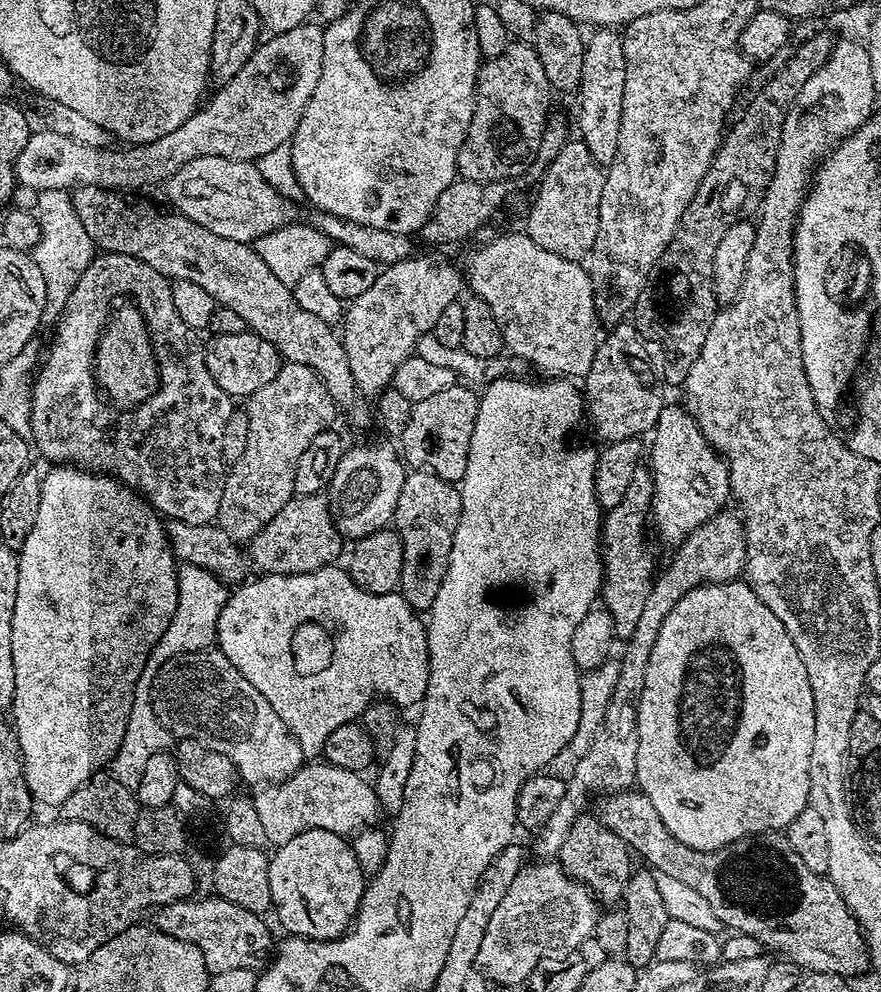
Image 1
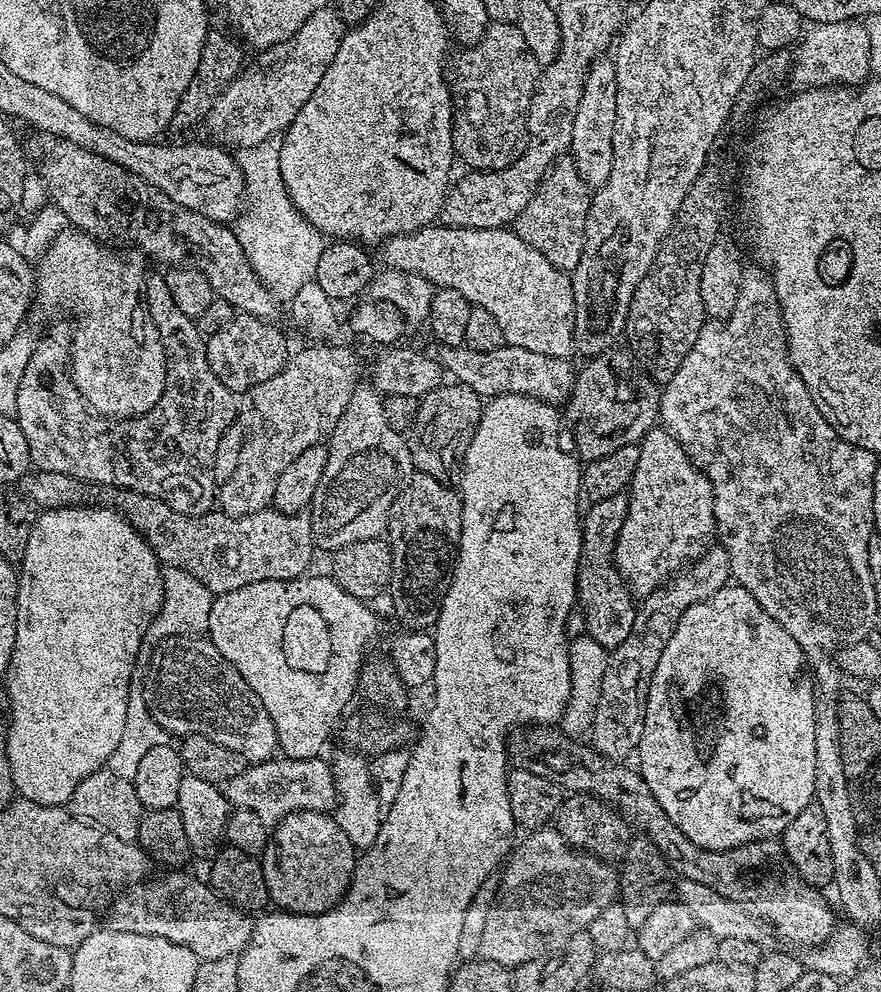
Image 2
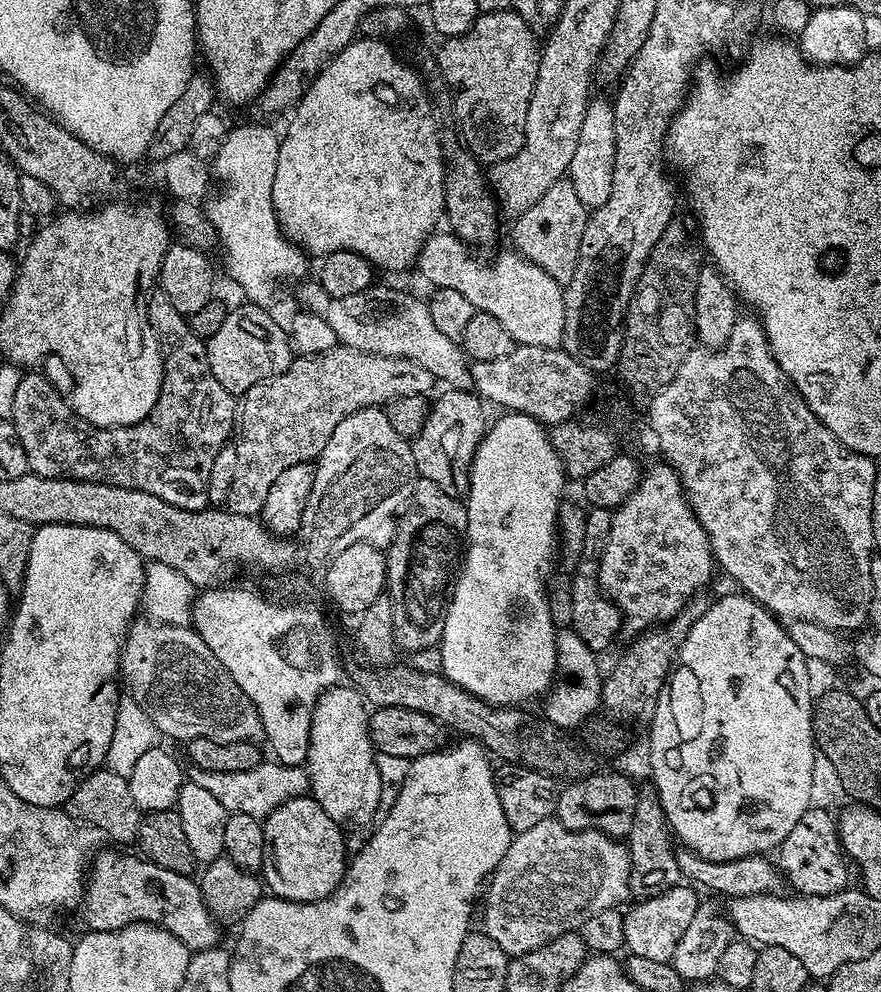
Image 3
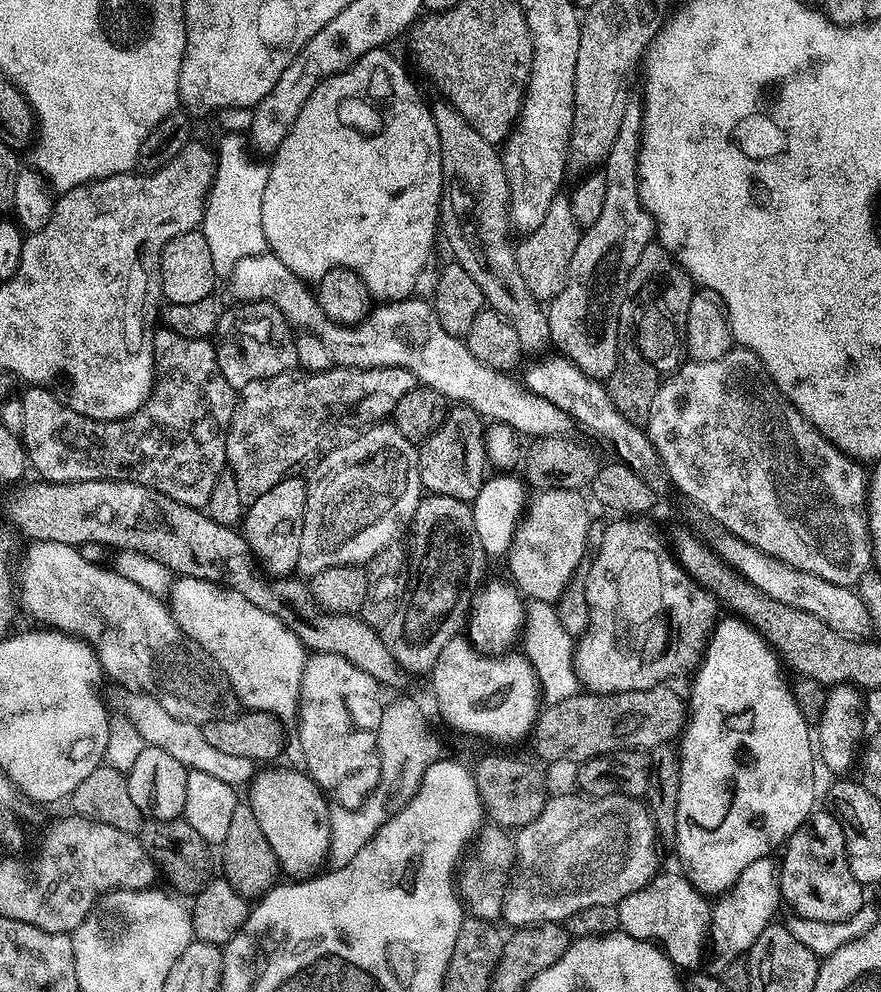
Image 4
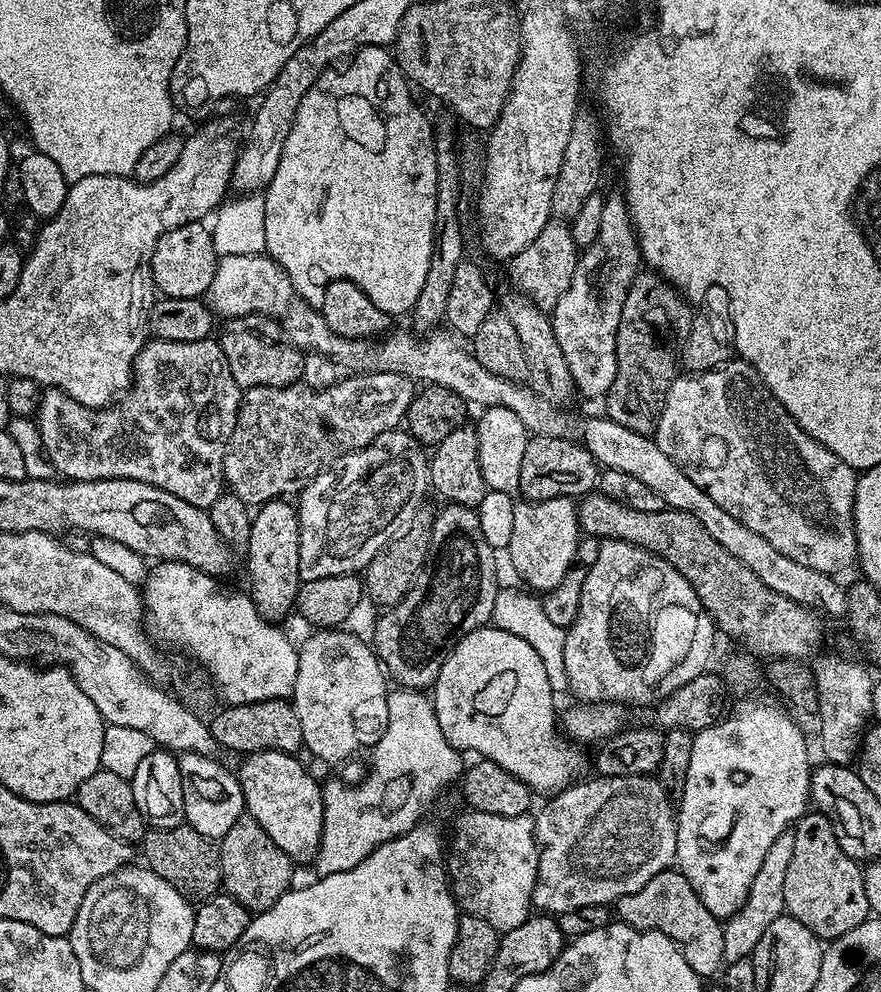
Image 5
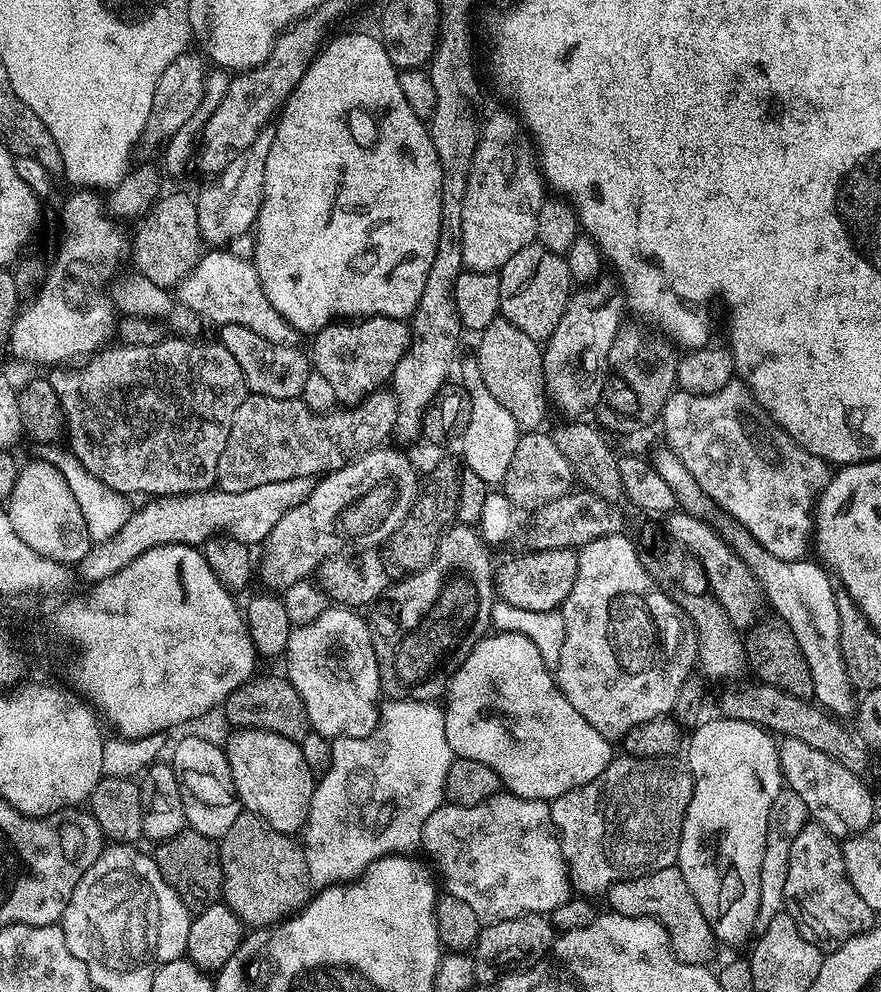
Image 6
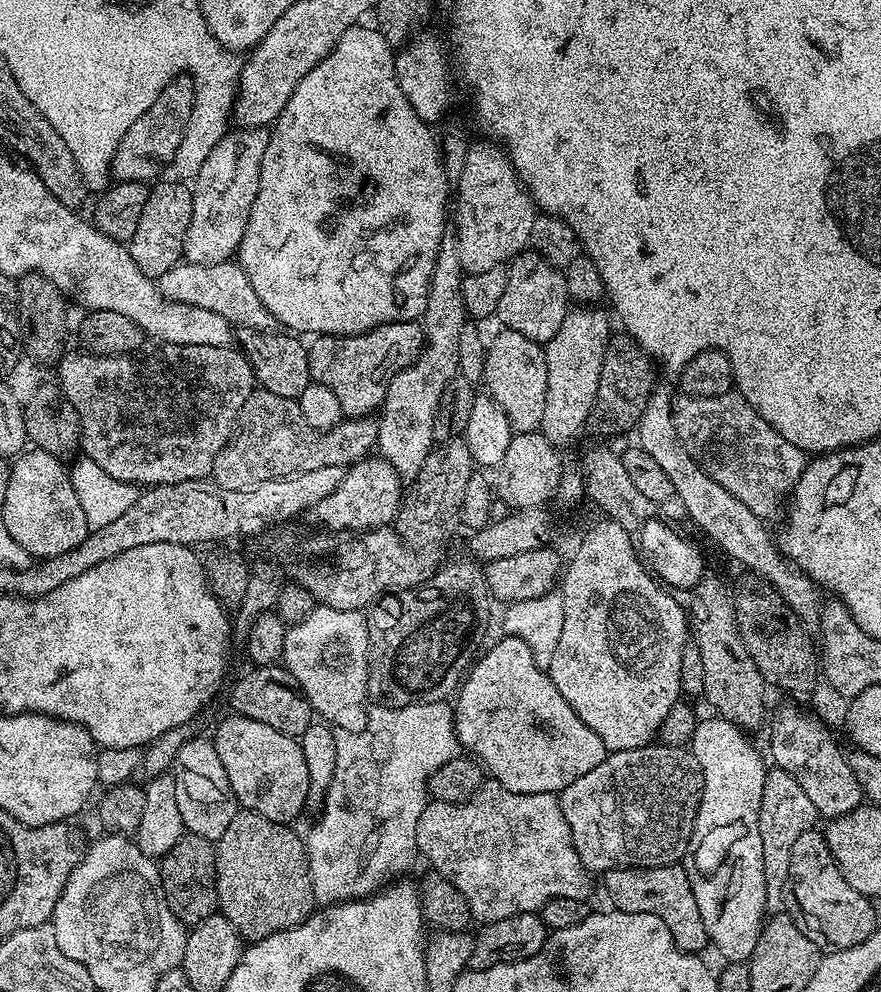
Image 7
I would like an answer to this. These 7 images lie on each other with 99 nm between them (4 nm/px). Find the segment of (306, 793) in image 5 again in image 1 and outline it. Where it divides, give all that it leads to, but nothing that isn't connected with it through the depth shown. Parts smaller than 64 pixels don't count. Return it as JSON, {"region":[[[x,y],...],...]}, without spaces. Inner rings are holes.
{"region":[[[305,828],[271,853],[268,869],[272,908],[288,936],[335,940],[348,931],[360,909],[366,873],[360,869],[351,843],[345,837]]]}

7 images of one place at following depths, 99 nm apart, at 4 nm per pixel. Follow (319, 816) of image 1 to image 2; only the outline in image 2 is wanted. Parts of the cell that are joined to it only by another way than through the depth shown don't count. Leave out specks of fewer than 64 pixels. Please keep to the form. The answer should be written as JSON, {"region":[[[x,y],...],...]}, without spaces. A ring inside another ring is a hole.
{"region":[[[324,758],[264,760],[261,764],[245,767],[242,774],[223,785],[222,791],[233,809],[250,810],[250,814],[258,814],[269,826],[295,812],[328,812],[336,802],[331,765]]]}

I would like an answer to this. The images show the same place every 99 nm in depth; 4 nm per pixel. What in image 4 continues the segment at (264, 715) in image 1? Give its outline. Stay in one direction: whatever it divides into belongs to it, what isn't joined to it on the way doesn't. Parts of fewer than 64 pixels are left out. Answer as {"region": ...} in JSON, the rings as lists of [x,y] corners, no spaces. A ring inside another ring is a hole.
{"region":[[[37,540],[29,543],[26,548],[26,553],[23,559],[18,578],[18,600],[24,608],[33,616],[33,621],[39,622],[41,625],[49,626],[54,630],[67,632],[79,636],[88,641],[95,650],[96,656],[100,660],[100,667],[103,675],[108,676],[116,684],[121,684],[124,688],[129,688],[127,691],[132,694],[140,693],[156,700],[158,706],[162,710],[166,710],[166,714],[170,714],[170,718],[176,718],[182,722],[190,724],[199,724],[203,726],[206,723],[214,722],[215,720],[231,720],[241,711],[242,705],[236,691],[230,686],[230,682],[226,678],[226,674],[217,666],[216,660],[208,651],[198,642],[194,642],[194,638],[190,638],[185,632],[182,632],[176,625],[176,620],[172,616],[172,609],[161,597],[150,594],[150,590],[142,590],[142,586],[138,586],[134,582],[130,582],[130,578],[120,575],[119,571],[108,568],[99,568],[96,564],[91,564],[86,557],[83,556],[81,549],[74,544],[63,544],[62,542],[50,542],[49,540]]]}

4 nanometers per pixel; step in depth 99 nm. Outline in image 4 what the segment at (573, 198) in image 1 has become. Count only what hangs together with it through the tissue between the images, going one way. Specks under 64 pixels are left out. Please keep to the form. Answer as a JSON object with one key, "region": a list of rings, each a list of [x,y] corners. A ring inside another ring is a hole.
{"region":[[[558,194],[554,202],[550,202],[550,208],[546,210],[542,222],[538,222],[538,226],[525,235],[528,237],[520,245],[515,245],[518,270],[537,300],[550,302],[555,296],[562,294],[570,274],[570,258],[574,258],[574,250],[578,250],[581,235],[582,227],[574,218],[569,197]]]}

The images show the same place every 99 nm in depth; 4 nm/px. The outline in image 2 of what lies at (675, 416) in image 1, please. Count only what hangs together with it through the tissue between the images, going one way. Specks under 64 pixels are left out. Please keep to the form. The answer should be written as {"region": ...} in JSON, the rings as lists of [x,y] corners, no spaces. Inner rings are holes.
{"region":[[[662,426],[649,430],[640,444],[638,454],[638,470],[634,470],[634,478],[628,492],[628,513],[626,522],[622,522],[622,530],[618,534],[616,549],[612,559],[628,588],[637,597],[644,598],[644,590],[651,590],[652,586],[662,578],[662,572],[669,572],[675,577],[681,570],[700,559],[709,543],[708,535],[716,532],[714,518],[714,494],[712,484],[706,474],[700,472],[698,466],[682,450],[682,446]]]}

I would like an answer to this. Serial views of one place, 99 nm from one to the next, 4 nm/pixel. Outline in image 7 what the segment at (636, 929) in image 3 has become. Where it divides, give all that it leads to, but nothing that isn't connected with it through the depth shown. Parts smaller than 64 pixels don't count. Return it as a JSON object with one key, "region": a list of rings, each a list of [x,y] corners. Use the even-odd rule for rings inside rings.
{"region":[[[683,863],[667,864],[661,868],[611,868],[610,871],[603,873],[602,880],[604,880],[604,888],[608,891],[608,896],[612,899],[610,902],[613,909],[620,909],[622,911],[628,911],[630,914],[654,914],[654,918],[662,918],[662,922],[666,922],[666,926],[673,934],[674,942],[677,943],[684,952],[690,952],[695,954],[703,953],[703,948],[709,947],[710,941],[706,934],[706,926],[702,926],[702,914],[698,914],[698,902],[694,902],[694,890],[692,889],[692,883],[688,877],[687,867]]]}

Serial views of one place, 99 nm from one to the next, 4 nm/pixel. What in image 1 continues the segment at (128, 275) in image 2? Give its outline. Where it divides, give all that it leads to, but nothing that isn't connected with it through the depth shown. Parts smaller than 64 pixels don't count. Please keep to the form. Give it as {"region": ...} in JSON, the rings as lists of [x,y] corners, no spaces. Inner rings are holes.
{"region":[[[135,307],[124,308],[117,316],[109,318],[108,329],[101,334],[100,341],[96,344],[96,352],[94,348],[94,360],[95,356],[95,383],[113,405],[143,404],[152,395],[153,385],[158,380],[158,365],[156,355],[152,352],[152,337],[148,335],[148,324]]]}

